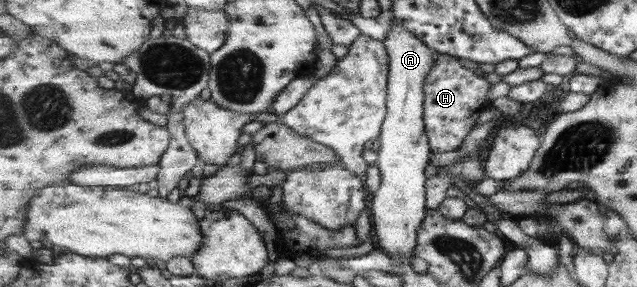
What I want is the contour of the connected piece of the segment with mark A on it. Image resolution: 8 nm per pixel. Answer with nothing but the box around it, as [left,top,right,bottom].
[368,17,438,259]

